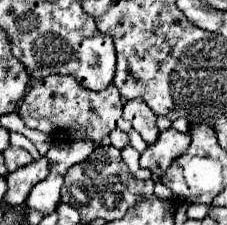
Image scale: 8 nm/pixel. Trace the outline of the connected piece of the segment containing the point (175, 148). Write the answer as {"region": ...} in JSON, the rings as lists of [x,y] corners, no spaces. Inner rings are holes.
{"region":[[[168,128],[168,130],[160,132],[158,140],[142,152],[140,166],[148,168],[152,174],[160,176],[180,154],[184,154],[184,150],[188,150],[188,146],[190,146],[188,134]]]}

